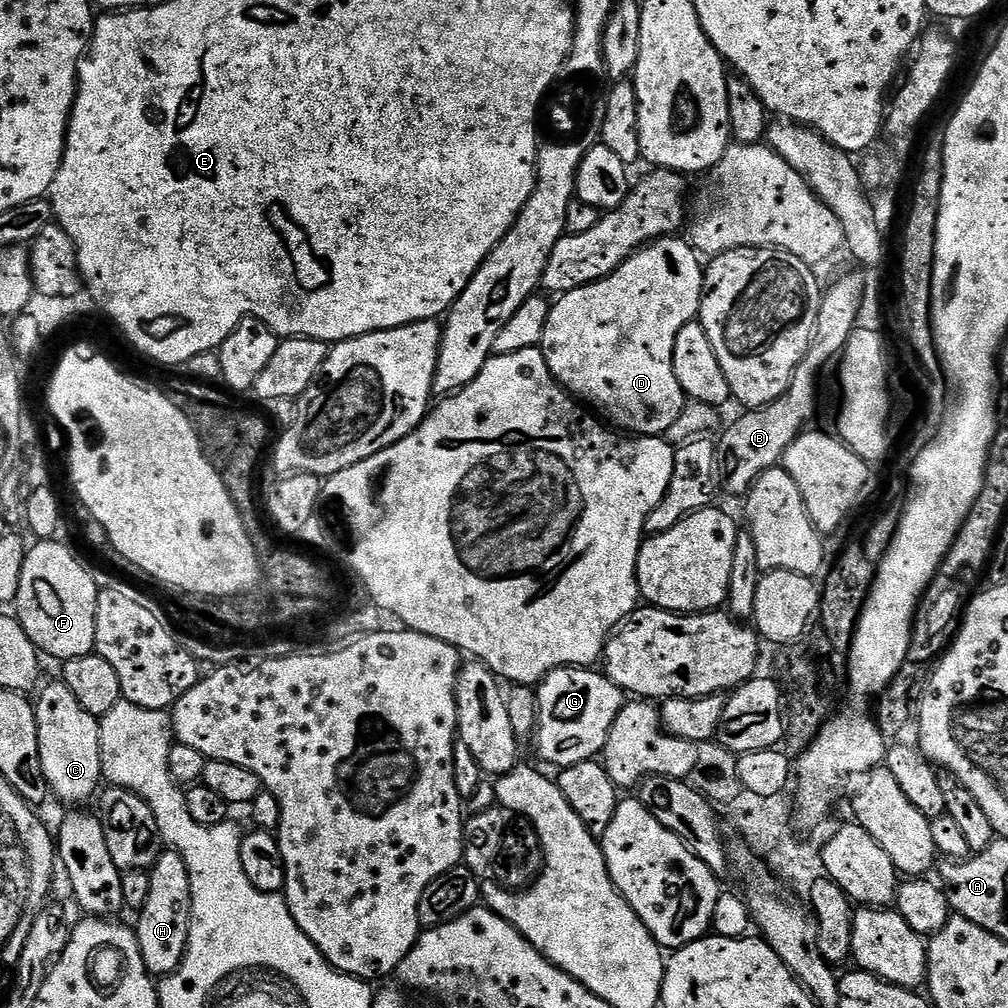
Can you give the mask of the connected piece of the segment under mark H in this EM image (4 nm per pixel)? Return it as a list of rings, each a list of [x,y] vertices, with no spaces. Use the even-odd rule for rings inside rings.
[[[164,850],[148,872],[148,877],[150,895],[146,898],[146,906],[138,909],[137,916],[140,917],[134,923],[134,931],[149,973],[163,978],[178,970],[184,960],[184,951],[188,949],[188,927],[192,921],[190,874],[186,870],[186,862],[178,853]]]

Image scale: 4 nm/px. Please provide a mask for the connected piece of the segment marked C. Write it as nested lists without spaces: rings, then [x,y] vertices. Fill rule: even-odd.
[[[63,682],[48,684],[42,688],[39,689],[40,697],[35,697],[34,703],[38,718],[38,746],[42,754],[42,770],[46,774],[46,782],[51,795],[72,804],[68,806],[87,805],[84,803],[92,795],[92,799],[97,795],[102,784],[98,746],[99,719],[82,710],[78,698],[70,694]]]

